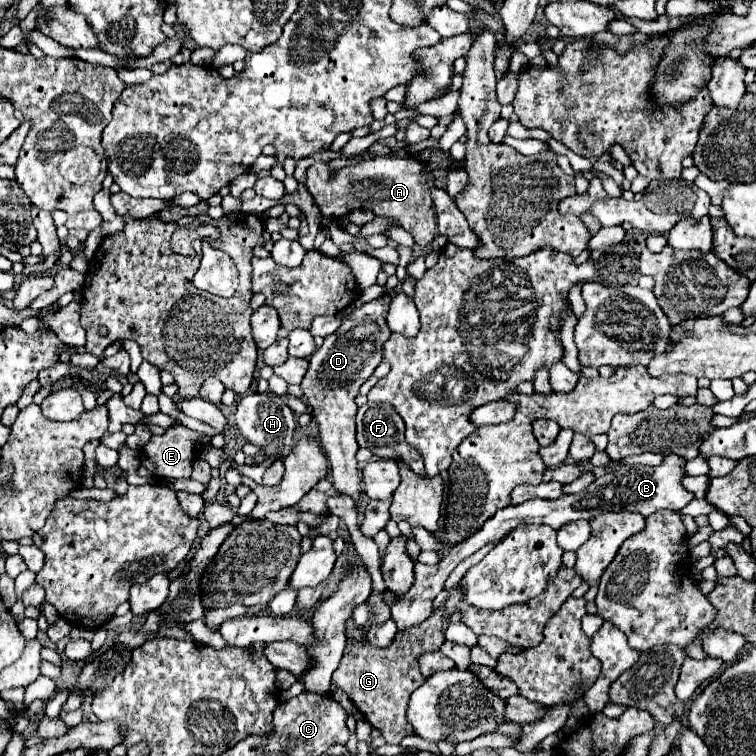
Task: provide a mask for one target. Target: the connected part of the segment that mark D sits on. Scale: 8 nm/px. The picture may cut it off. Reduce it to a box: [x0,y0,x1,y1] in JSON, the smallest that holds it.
[301,293,393,505]

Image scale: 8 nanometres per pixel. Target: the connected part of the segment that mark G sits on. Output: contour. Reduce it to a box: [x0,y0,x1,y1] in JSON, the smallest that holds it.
[333,607,445,745]

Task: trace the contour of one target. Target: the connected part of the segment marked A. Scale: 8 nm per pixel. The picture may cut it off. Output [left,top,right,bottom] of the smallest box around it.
[307,157,437,247]

